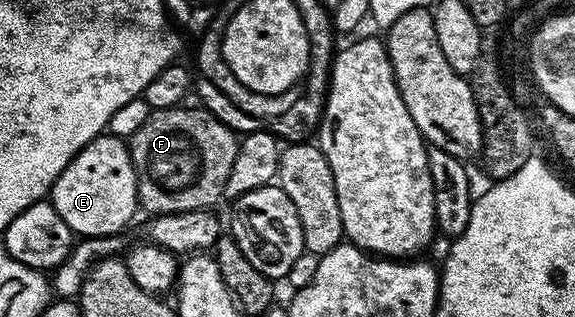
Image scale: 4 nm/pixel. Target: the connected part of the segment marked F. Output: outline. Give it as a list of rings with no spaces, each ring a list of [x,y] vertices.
[[[184,104],[164,110],[152,110],[149,120],[145,120],[145,124],[141,124],[141,128],[137,128],[137,132],[129,140],[137,176],[139,206],[147,209],[148,215],[211,210],[214,202],[223,198],[225,180],[229,180],[229,172],[233,169],[233,160],[239,147],[237,134],[208,109],[198,109],[194,110],[191,104]]]

